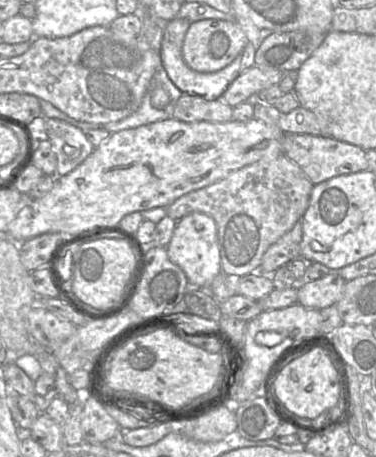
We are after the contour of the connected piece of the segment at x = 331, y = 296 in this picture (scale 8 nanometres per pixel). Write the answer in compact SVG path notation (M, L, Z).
M334 271L316 280L298 282L297 303L318 310L334 305L340 299L346 282Z

